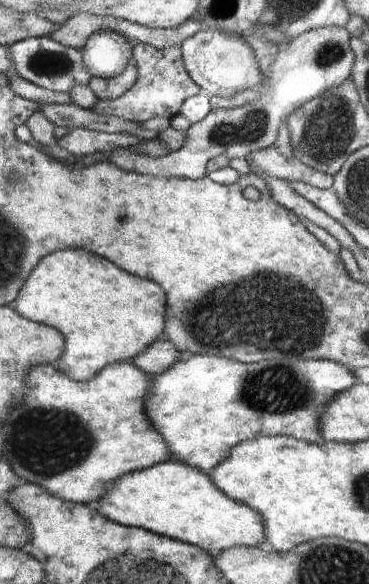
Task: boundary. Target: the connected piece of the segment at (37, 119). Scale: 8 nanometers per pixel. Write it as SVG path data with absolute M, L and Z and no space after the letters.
M39 110L31 115L25 123L27 128L32 132L33 143L42 147L51 157L61 161L70 169L81 169L90 167L91 165L102 163L103 161L111 162L108 157L111 152L93 153L82 157L75 157L69 151L58 145L58 138L54 136L54 128L52 122L47 120L47 117Z

